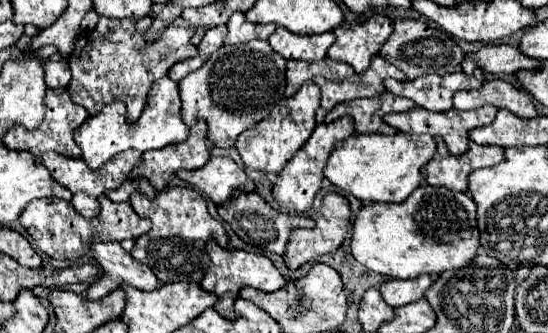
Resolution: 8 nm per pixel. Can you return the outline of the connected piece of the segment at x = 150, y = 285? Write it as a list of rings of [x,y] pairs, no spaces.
[[[93,243],[91,251],[103,269],[103,277],[89,287],[89,301],[99,301],[121,285],[131,285],[141,291],[159,289],[161,283],[153,271],[149,271],[143,263],[137,263],[127,251],[121,249],[119,243]]]

